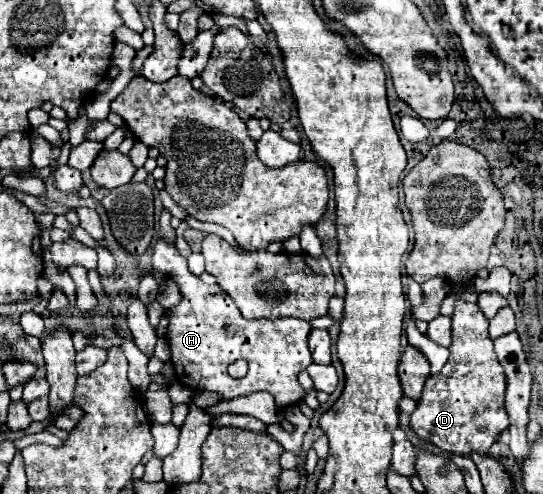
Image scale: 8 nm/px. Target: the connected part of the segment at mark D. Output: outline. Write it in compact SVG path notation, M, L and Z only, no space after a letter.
M462 299L456 301L456 309L452 315L452 345L450 345L450 359L442 367L440 373L430 375L424 393L418 401L414 415L410 415L410 427L420 437L436 445L446 453L460 453L468 455L472 449L478 453L488 453L490 447L496 443L498 435L510 427L508 413L504 409L506 397L506 375L496 357L494 341L488 335L488 319L474 303L464 303Z

